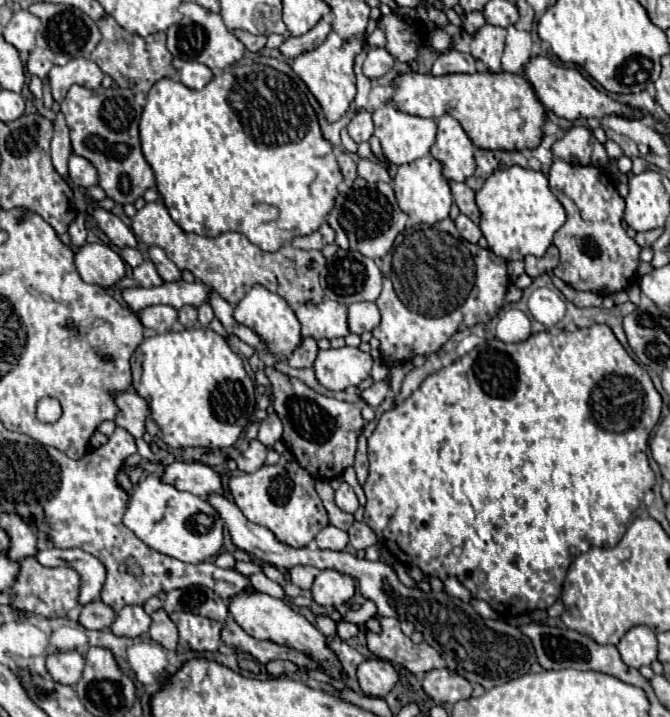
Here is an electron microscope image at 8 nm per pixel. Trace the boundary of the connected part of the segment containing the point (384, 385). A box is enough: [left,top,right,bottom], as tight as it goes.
[362,378,390,408]

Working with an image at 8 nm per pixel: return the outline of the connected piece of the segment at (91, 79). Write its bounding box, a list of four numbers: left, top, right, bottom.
[50,58,104,100]

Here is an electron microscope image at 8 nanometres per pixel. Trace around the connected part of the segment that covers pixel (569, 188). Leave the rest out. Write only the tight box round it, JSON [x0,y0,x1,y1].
[548,158,642,294]

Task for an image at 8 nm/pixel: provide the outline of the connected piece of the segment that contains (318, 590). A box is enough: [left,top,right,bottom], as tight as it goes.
[312,570,354,608]

